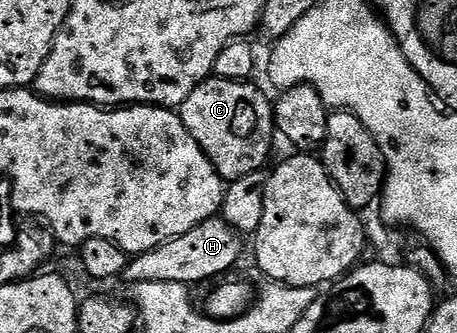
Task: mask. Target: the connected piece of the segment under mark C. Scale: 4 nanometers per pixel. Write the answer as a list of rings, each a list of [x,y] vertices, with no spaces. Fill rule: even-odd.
[[[204,80],[181,103],[179,115],[191,138],[199,142],[222,180],[232,182],[266,167],[265,159],[273,148],[273,136],[275,140],[273,104],[253,82]]]

